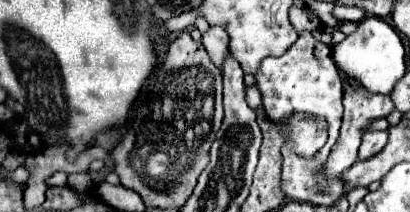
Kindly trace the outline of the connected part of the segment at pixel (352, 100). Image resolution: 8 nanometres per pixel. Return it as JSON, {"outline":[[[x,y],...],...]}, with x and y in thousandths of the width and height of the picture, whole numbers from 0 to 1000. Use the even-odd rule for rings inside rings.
{"outline":[[[856,396],[841,425],[837,453],[837,500],[841,500],[841,547],[837,547],[837,594],[827,623],[827,651],[793,764],[793,783],[783,792],[783,811],[793,821],[793,840],[822,840],[832,830],[841,802],[851,802],[866,764],[871,764],[871,708],[880,679],[880,642],[885,642],[885,604],[910,566],[910,557],[939,557],[949,528],[959,528],[959,481],[949,453],[934,443],[905,443],[900,425],[890,425],[876,396]]]}

